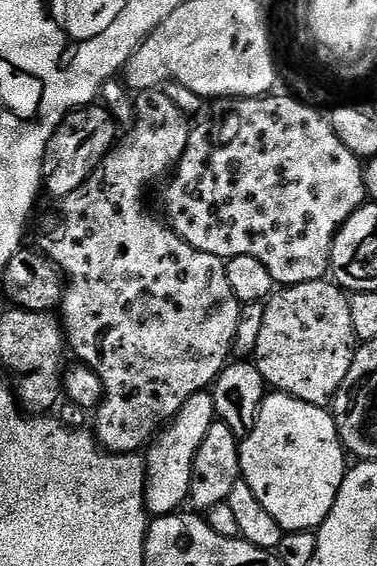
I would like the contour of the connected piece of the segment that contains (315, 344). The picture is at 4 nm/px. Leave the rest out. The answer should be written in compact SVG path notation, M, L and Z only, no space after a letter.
M331 280L285 286L272 293L263 308L261 336L257 336L253 355L254 364L268 387L314 406L326 407L334 399L339 385L345 380L345 376L349 376L351 361L355 359L357 349L349 312L350 303L350 297Z

